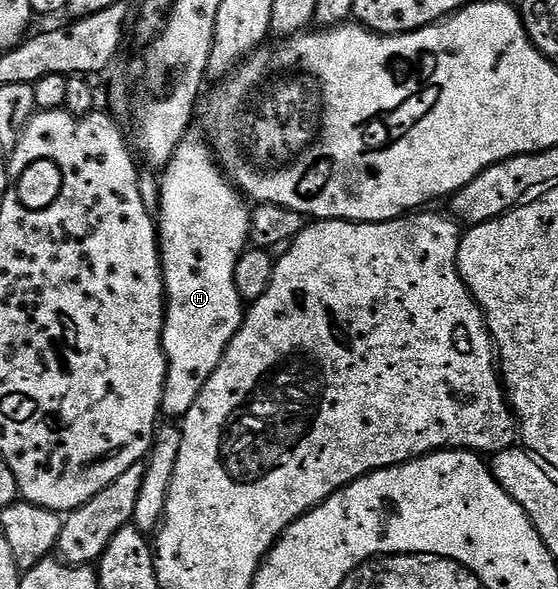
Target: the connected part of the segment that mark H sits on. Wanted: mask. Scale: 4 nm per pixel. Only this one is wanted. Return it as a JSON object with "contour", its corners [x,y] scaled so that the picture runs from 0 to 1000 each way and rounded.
{"contour":[[[344,233],[332,234],[330,241],[319,246],[308,272],[290,285],[285,306],[283,411],[297,509],[290,574],[294,604],[301,615],[287,689],[296,706],[328,708],[362,667],[384,626],[391,626],[391,620],[401,610],[401,596],[437,550],[441,514],[430,506],[423,489],[419,457],[448,413],[448,351],[414,302],[398,294],[398,284],[378,248],[371,241],[357,243]]]}

